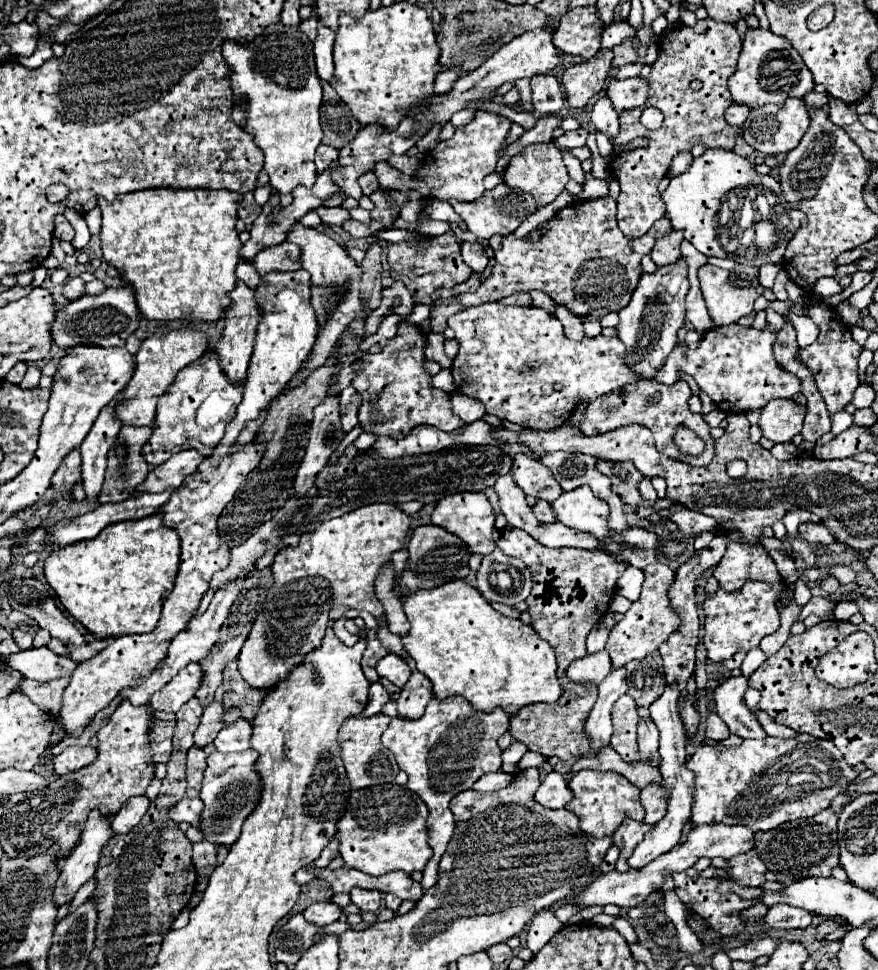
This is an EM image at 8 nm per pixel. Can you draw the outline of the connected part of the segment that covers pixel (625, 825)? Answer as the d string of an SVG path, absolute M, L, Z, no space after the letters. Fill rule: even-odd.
M626 818L626 820L618 826L618 830L614 832L614 844L622 850L620 862L618 862L618 866L622 866L622 868L618 868L618 870L622 870L622 872L628 870L626 860L630 858L630 852L632 852L634 846L644 838L644 834L646 834L648 830L652 830L652 828L654 828L652 824L638 822L638 820L630 820L630 818Z

